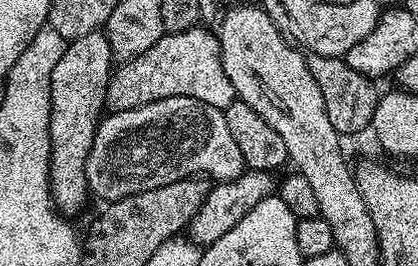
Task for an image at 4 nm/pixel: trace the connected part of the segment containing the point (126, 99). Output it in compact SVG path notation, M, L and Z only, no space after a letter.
M198 24L187 32L165 33L147 48L147 52L143 52L143 56L120 63L110 73L105 104L110 111L116 112L146 106L171 96L187 96L220 110L226 110L237 98L231 80L227 80L227 72L223 72L221 41L212 29L204 30L204 25Z

